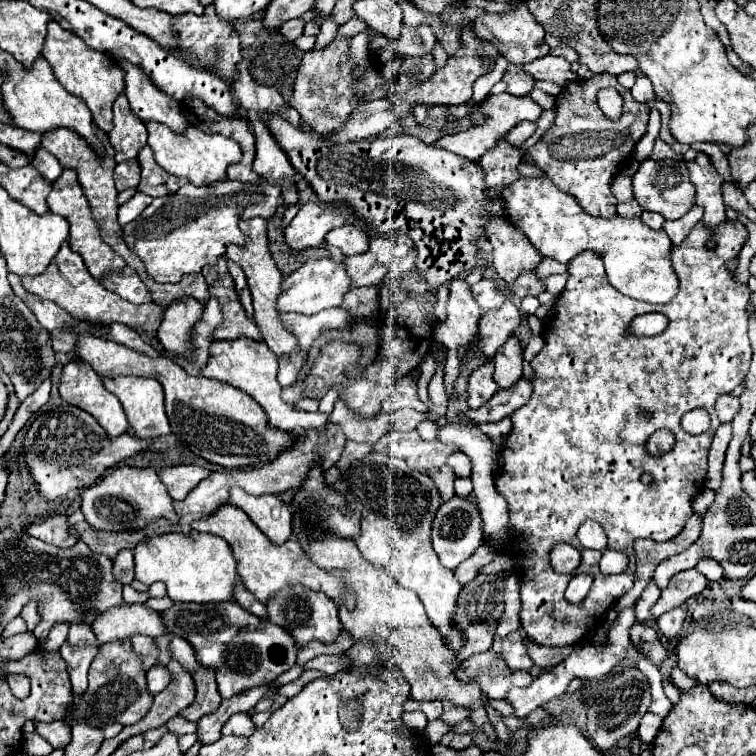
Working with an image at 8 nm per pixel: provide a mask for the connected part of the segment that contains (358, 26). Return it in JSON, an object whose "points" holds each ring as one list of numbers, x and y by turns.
{"points":[[356,16,352,20,348,20,344,26,338,28,338,36,342,38,354,38,358,32,362,32,366,28,366,24,362,24,362,20,356,20]]}

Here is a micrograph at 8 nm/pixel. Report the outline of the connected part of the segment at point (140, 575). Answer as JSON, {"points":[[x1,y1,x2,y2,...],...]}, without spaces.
{"points":[[190,530,190,534,160,534,134,548,136,580,144,584,164,582,168,596,174,602,228,602,236,584,236,560,228,542,220,536]]}

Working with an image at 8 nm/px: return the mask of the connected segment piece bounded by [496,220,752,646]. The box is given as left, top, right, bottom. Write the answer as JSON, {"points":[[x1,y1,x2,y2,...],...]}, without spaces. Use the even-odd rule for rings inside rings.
{"points":[[724,222,724,226,720,226,720,230,716,230,716,248,714,250,708,250,706,248,706,240,708,238,712,238,712,234,704,234,704,228,700,226,700,224,696,224,696,228,692,230,692,234,688,234,688,238,680,244,680,246,674,246,672,248,672,254,670,254,670,258,672,258,672,266,674,266,674,271,678,274,678,280,680,280,680,292,678,292,678,296,676,296,676,300,674,302,670,302,670,304,666,304,666,306,652,306,652,304,644,304,644,302,638,302,638,300,632,300,632,298,628,298,628,296,624,296,624,294,620,294,618,290,614,290,614,286,610,286,610,282,608,282,608,278,606,278,606,274,604,274,604,264,602,264,602,258,600,258,600,254,592,254,592,252,584,252,584,254,578,254,572,262,568,262,568,274,570,274,570,278,568,278,568,284,566,284,566,288,564,288,564,292,558,296,558,300,556,300,556,304,554,304,554,322,552,320,548,320,544,326,544,332,542,332,542,338,544,338,544,348,538,352,538,356,530,362,532,364,532,368,534,368,534,374,536,374,536,380,532,380,532,386,534,386,534,392,532,392,532,398,528,400,528,404,526,406,522,406,520,410,516,410,516,412,512,412,512,416,510,416,510,420,512,420,512,432,508,434,508,438,506,438,506,442,502,444,502,450,500,450,500,456,502,456,502,470,500,470,500,474,498,474,498,478,496,478,496,490,498,490,498,494,502,496,502,498,506,498,506,502,508,502,508,514,510,514,510,522,508,522,508,534,510,534,510,540,514,540,514,542,518,542,520,546,528,546,528,552,524,552,524,550,518,550,518,562,520,562,520,570,522,570,522,576,524,576,524,582,522,582,522,586,520,586,520,600,522,600,522,610,520,610,520,624,522,624,522,628,524,628,524,632,526,632,526,636,534,642,534,644,540,644,540,646,574,646,574,644,578,644,578,642,582,642,586,636,588,636,588,632,590,630,596,630,596,628,600,628,602,626,602,622,604,622,604,616,606,616,606,612,616,604,616,600,622,596,622,594,626,594,632,586,634,586,634,578,636,578,636,564,634,564,634,548,632,548,632,542,636,540,636,538,650,538,650,540,658,540,658,542,664,542,664,540,672,540,674,536,678,536,680,532,682,532,682,528,684,528,684,524,686,524,686,520,688,520,688,516,692,514,692,498,696,496,696,492,702,488,702,484,706,482,706,456,708,456,708,450,710,450,710,444,712,444,712,436,714,436,714,430,722,424,720,420,718,420,718,416,716,416,716,412,714,412,714,402,716,402,716,398,720,396,720,394,724,394,724,392,728,392,728,390,734,390,742,380,744,380,744,376,748,374,748,366,750,366,750,358,752,358,752,352,750,352,750,340,748,340,748,316,746,316,746,306,748,306,748,302,750,302,750,290,748,290,748,286,738,286,736,282,734,282,734,274,730,274,728,270,726,270,726,262,728,260,732,260,732,258,736,258,738,256,738,252,742,250,742,246,744,246,744,242,746,242,746,228,740,224,740,222],[646,312,662,312,668,320,670,320,670,324,668,324,668,332,662,332,662,334,658,334,658,336,650,336,650,338,646,338,646,336,634,336,632,332,628,332,628,326,630,326,630,322,638,316,638,314,646,314],[694,408,704,408,704,410,708,410,708,414,710,414,710,418,712,418,712,426,710,426,710,430,708,432,704,432,704,434,700,434,700,436,692,436,692,434,688,434,688,432,684,432,682,430,682,426,680,426,680,418,688,412,688,410,694,410],[658,428,666,428,666,430,670,430,674,436,676,436,676,446,668,452,668,454,662,454,662,456,650,456,648,452,646,452,646,440,648,440,648,436,652,436],[642,472,650,472,652,476,654,476,654,482,652,484,642,484,640,482,640,474],[584,520,596,520,596,522,600,522,602,524,602,528,606,530,606,534,608,534,608,550,620,550,620,552,624,552,626,556,628,556,628,568,622,572,622,574,602,574,600,572,600,568,598,568,598,562,600,562,600,558,602,558,602,552,598,552,598,550,588,550,588,548,584,548,584,546,580,546,580,542,578,542,578,538,576,538,576,530,580,528,580,524,584,522],[560,542,568,542,568,544,572,544,574,548,578,548,580,550,580,554,582,554,582,562,580,562,580,566,576,568,576,572,572,572,572,574,558,574,558,572,554,572,552,570,552,566,550,566,550,558,548,558,548,554,550,554,550,550,552,550,552,546,554,544,560,544],[580,572,586,572,586,574,592,574,594,576,594,584,592,584,592,588,590,588,590,594,588,594,588,598,582,602,582,604,570,604,570,602,566,602,566,598,564,598,564,590,566,590,566,586,568,586,568,582,570,582,570,578,574,576,574,574,580,574]]}

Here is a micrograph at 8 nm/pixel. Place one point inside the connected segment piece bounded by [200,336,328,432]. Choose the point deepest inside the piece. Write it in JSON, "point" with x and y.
{"point":[247,364]}

